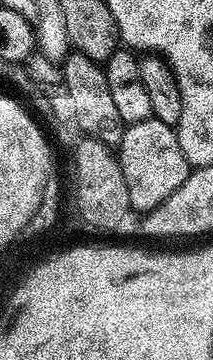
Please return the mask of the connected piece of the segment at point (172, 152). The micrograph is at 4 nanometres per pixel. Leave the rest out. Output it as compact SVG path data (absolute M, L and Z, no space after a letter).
M154 117L126 125L119 157L123 180L127 180L127 200L134 211L146 212L163 204L187 180L191 171L183 148L179 148L176 129Z

